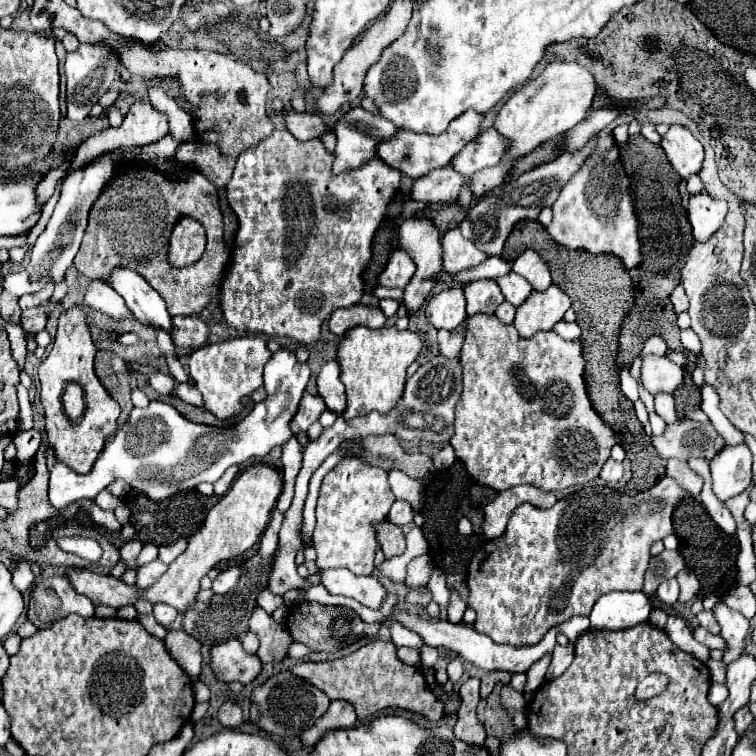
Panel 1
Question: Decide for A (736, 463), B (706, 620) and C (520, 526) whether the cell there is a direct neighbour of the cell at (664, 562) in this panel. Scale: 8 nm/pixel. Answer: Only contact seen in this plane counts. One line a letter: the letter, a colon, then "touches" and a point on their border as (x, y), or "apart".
A: apart
B: apart
C: touches (645, 573)

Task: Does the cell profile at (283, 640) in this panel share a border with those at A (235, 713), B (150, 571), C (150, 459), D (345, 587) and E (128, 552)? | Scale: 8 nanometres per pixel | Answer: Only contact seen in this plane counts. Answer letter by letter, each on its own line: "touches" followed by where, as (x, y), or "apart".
A: apart
B: apart
C: apart
D: apart
E: apart

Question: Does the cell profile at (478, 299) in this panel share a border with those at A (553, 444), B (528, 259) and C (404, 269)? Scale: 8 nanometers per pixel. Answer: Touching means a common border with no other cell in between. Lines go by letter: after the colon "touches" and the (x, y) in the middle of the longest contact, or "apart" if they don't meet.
A: touches (481, 312)
B: apart
C: apart

